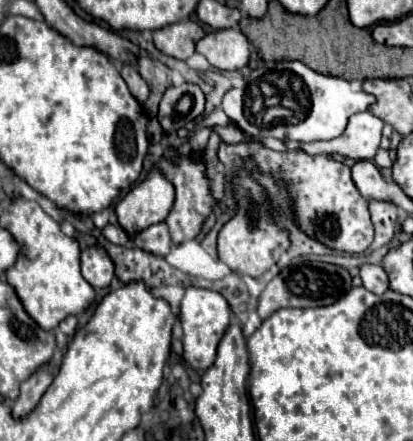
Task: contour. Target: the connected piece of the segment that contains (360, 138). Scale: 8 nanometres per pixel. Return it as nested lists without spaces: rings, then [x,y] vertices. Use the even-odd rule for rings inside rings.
[[[371,111],[357,113],[349,119],[345,133],[331,141],[315,141],[315,143],[297,143],[291,139],[283,139],[287,151],[303,151],[307,155],[345,155],[355,161],[373,161],[379,143],[381,143],[383,121]]]

